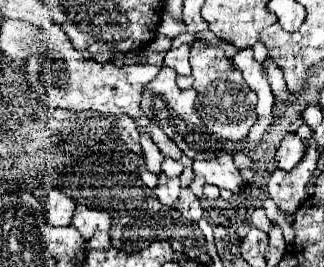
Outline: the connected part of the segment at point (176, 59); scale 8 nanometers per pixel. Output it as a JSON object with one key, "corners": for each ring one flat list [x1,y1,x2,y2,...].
{"corners":[[182,44,180,48,172,48,172,50,166,54,164,64,170,66,172,70,176,70,176,74,180,74,180,76,190,76,188,52,190,52,190,46,188,46,188,44]]}

